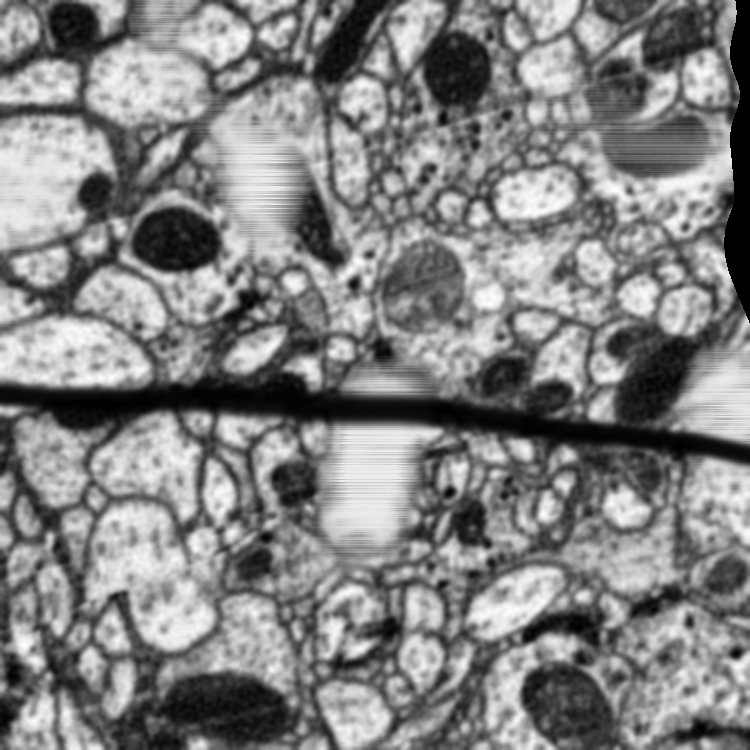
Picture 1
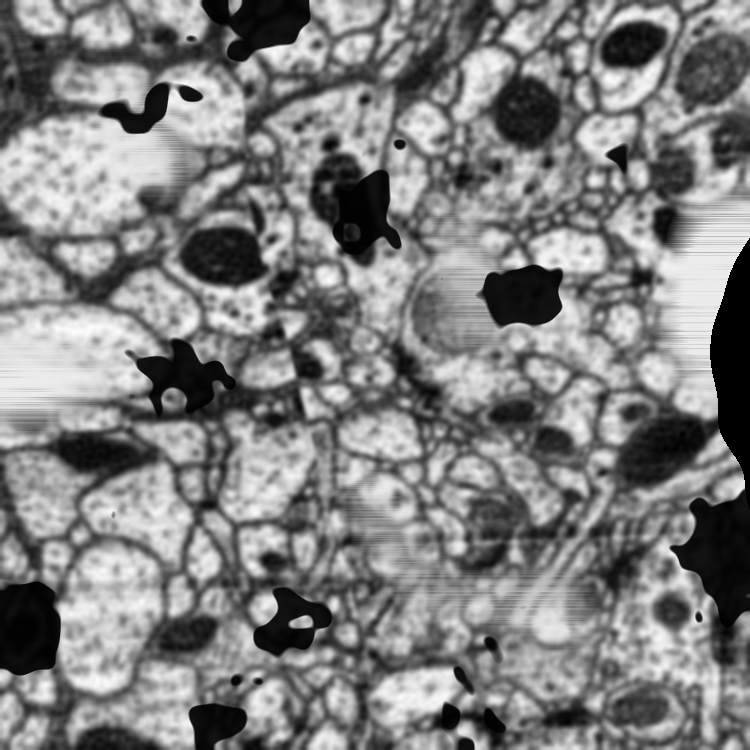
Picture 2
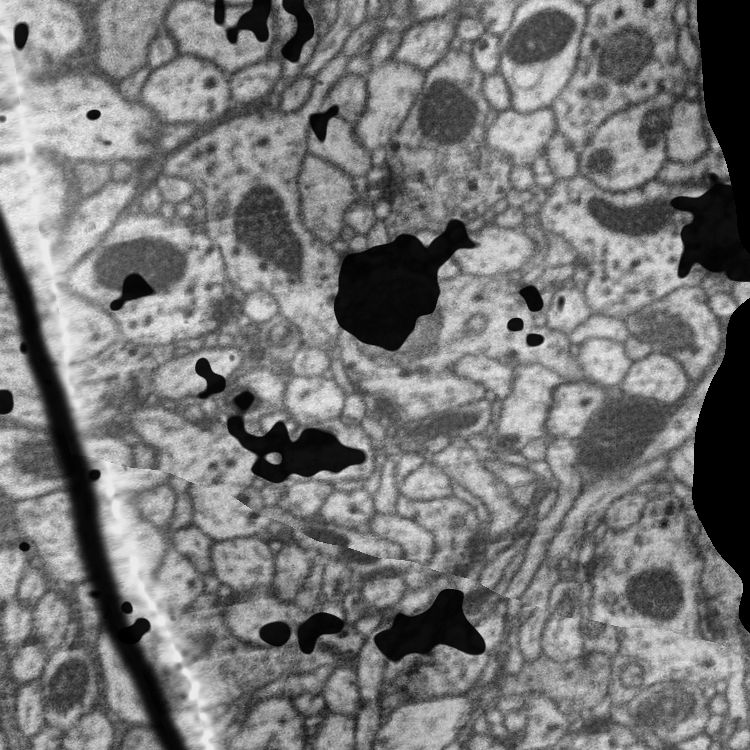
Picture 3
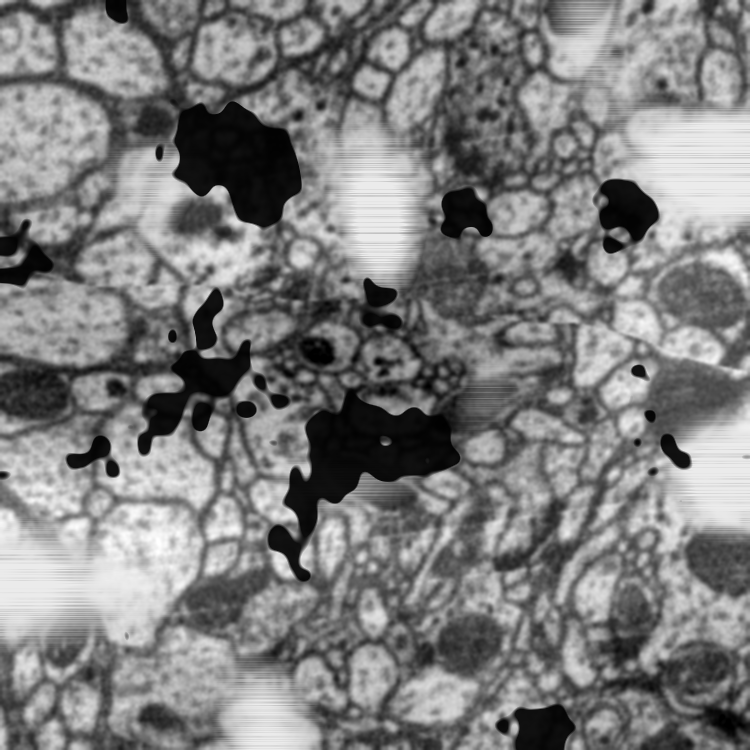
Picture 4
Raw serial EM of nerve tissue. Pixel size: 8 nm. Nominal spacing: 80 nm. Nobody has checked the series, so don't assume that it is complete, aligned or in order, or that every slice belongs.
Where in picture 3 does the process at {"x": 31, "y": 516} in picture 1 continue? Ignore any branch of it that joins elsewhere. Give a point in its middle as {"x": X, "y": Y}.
{"x": 52, "y": 616}

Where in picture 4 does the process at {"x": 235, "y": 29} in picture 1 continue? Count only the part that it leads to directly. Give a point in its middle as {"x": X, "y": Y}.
{"x": 237, "y": 50}

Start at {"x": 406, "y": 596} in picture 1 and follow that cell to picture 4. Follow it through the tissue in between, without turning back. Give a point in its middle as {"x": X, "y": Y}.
{"x": 369, "y": 609}

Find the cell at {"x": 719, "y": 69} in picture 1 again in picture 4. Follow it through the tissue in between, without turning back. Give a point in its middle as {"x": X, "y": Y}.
{"x": 722, "y": 78}

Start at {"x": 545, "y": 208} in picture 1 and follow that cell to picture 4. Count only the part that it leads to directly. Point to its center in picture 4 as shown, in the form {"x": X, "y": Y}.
{"x": 515, "y": 212}

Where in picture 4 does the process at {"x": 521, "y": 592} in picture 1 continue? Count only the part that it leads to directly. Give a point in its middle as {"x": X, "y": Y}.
{"x": 435, "y": 697}

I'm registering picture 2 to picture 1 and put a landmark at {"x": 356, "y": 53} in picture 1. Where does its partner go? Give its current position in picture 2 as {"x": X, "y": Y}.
{"x": 432, "y": 84}

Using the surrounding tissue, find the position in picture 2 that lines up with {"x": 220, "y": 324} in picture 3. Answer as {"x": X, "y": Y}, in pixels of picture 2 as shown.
{"x": 284, "y": 285}

